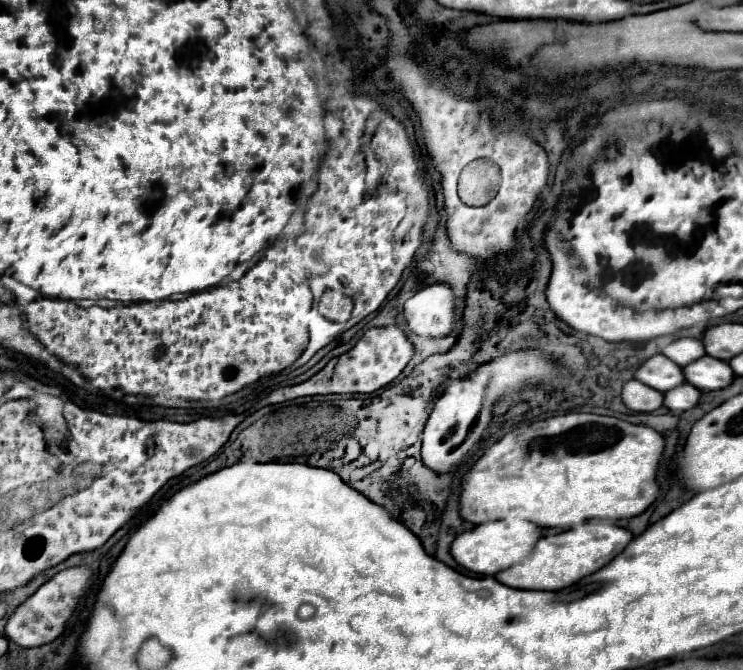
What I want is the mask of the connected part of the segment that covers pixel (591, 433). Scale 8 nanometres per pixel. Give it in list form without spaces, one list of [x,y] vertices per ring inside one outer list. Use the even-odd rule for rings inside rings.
[[[567,413],[559,417],[551,417],[545,421],[535,421],[531,425],[525,425],[509,435],[505,435],[501,441],[497,441],[493,447],[485,451],[485,455],[467,471],[463,477],[463,493],[461,493],[461,517],[479,525],[487,521],[499,521],[499,519],[525,519],[531,523],[537,523],[541,529],[551,527],[573,527],[577,523],[589,521],[589,519],[631,519],[641,515],[659,495],[659,483],[657,483],[657,469],[661,463],[665,451],[665,439],[659,431],[647,427],[647,425],[633,425],[627,421],[621,421],[617,417],[601,417],[593,413]]]

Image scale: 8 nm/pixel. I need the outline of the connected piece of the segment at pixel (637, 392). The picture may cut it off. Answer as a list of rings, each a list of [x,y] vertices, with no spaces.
[[[631,379],[625,383],[625,389],[621,393],[623,403],[637,413],[653,413],[659,407],[663,407],[663,393],[657,389],[651,389],[649,385],[643,385],[637,379]]]

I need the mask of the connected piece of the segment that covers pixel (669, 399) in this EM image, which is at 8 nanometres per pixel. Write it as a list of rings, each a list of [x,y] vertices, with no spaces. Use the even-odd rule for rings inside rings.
[[[683,383],[681,387],[675,387],[673,391],[665,393],[665,407],[669,407],[675,413],[683,413],[693,409],[701,399],[701,391],[697,391],[697,387]]]

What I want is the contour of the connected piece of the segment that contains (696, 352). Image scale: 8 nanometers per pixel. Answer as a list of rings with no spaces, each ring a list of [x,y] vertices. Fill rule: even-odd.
[[[677,339],[665,347],[663,355],[675,361],[679,367],[685,367],[695,359],[701,359],[705,355],[705,347],[699,339]]]

